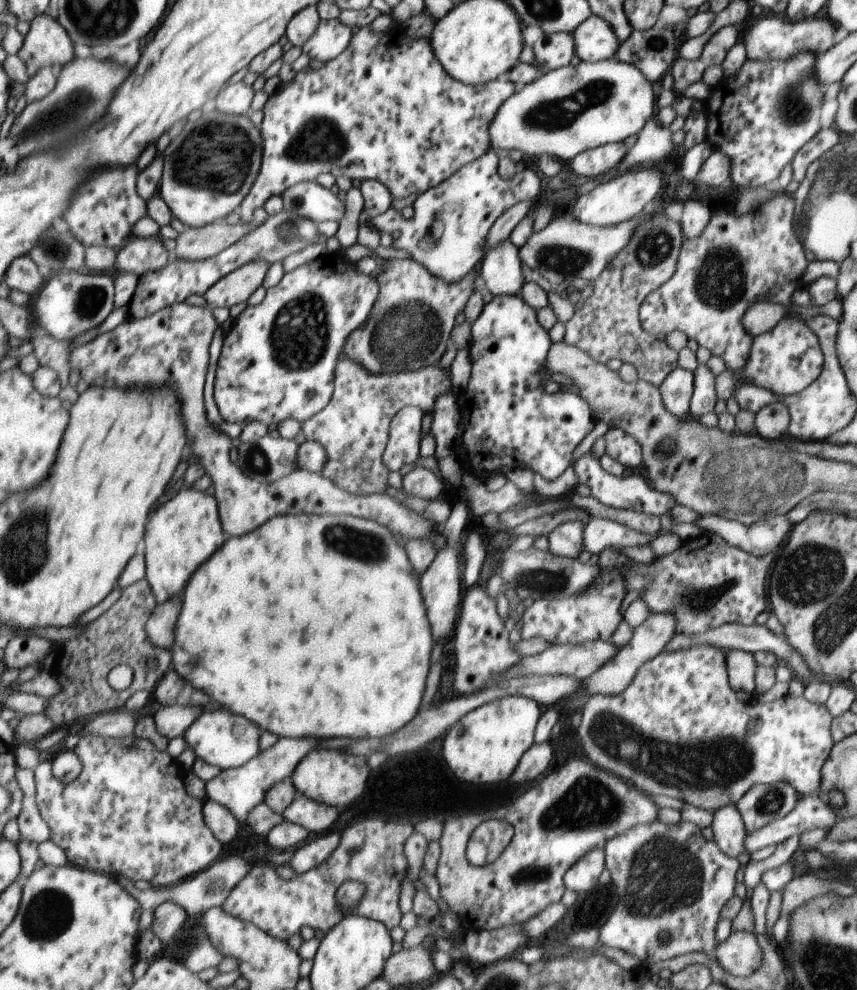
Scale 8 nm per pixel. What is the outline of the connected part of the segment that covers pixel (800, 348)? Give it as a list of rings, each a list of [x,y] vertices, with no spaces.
[[[784,315],[771,330],[751,338],[748,362],[741,370],[731,372],[725,368],[714,377],[715,396],[725,402],[734,396],[737,382],[749,382],[757,388],[771,390],[774,396],[791,396],[813,383],[821,374],[824,363],[821,342],[806,321],[799,316]]]

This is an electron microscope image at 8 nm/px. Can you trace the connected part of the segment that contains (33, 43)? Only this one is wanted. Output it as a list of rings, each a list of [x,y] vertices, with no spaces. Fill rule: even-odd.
[[[43,13],[30,22],[23,47],[18,51],[18,55],[27,64],[30,77],[45,66],[61,69],[74,59],[75,54],[77,51],[70,33],[48,13]]]

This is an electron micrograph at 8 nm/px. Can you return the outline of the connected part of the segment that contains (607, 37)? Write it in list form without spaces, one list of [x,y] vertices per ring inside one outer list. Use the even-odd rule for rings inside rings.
[[[589,15],[572,34],[573,52],[580,61],[602,61],[618,51],[619,38],[615,36],[610,22],[602,17]]]

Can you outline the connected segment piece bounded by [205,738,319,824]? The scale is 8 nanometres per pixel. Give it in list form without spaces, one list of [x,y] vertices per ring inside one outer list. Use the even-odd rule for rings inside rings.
[[[279,738],[272,747],[261,751],[259,756],[252,758],[247,764],[239,768],[225,769],[217,778],[205,784],[205,792],[208,798],[227,806],[241,824],[248,824],[249,812],[265,800],[267,792],[275,784],[287,778],[291,779],[299,763],[315,748],[319,748],[319,740],[313,738]]]

